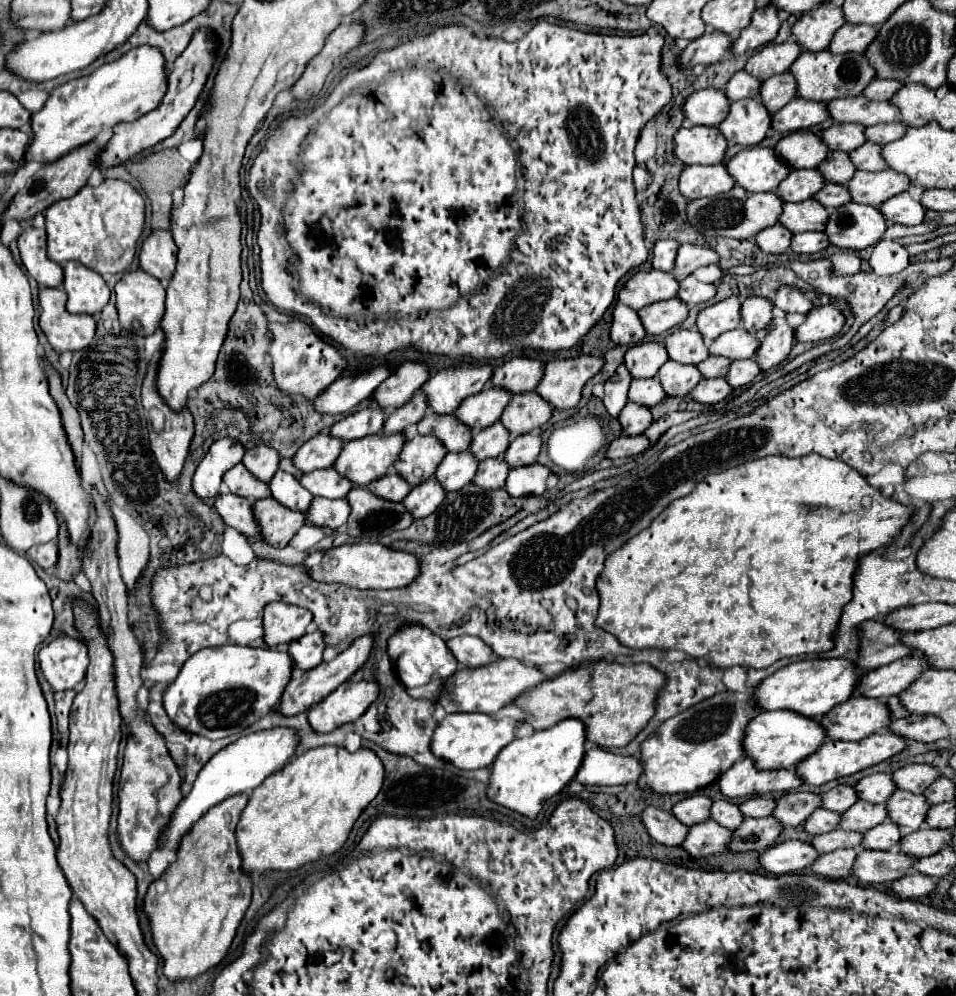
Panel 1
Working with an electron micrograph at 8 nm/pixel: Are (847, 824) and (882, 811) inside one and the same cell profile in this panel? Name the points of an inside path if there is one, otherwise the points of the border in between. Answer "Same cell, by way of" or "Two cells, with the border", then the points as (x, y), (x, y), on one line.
Same cell, by way of (851, 819)

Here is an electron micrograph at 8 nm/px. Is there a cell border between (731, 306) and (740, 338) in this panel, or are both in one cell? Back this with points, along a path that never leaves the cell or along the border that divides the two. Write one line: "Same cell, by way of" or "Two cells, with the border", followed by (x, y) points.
Two cells, with the border (709, 345), (718, 336), (742, 326)

